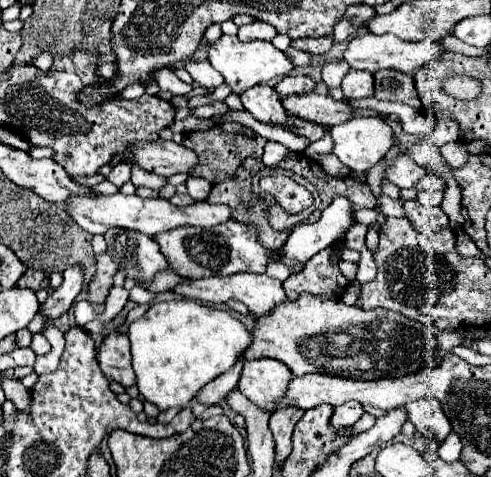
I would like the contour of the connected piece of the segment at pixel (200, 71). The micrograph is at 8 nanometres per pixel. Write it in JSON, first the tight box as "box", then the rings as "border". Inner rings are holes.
{"box":[184,59,224,89],"border":[[[188,59],[184,63],[184,69],[192,75],[192,79],[196,83],[200,83],[202,87],[208,89],[216,89],[220,83],[224,83],[222,75],[218,75],[218,71],[208,63],[208,61],[198,61],[198,59]]]}

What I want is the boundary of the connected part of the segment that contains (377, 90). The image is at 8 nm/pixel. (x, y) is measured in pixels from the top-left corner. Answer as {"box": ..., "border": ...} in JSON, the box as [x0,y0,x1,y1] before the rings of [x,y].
{"box":[374,69,422,109],"border":[[[382,69],[374,73],[374,97],[386,101],[398,101],[414,109],[422,109],[422,99],[416,89],[414,77],[394,69]]]}

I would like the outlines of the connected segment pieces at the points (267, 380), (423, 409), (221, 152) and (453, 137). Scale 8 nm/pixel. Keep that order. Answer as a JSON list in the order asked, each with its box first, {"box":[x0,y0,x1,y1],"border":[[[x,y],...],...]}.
[{"box":[238,359,292,413],"border":[[[272,359],[244,361],[238,389],[258,407],[274,413],[274,401],[284,393],[292,371]]]},{"box":[406,397,452,443],"border":[[[422,397],[414,403],[408,403],[406,409],[408,409],[408,419],[416,425],[416,431],[420,431],[430,441],[442,443],[450,435],[452,427],[436,399]]]},{"box":[182,123,266,185],"border":[[[220,123],[208,131],[186,133],[182,139],[182,145],[198,155],[198,167],[194,167],[194,173],[190,173],[190,175],[202,177],[214,185],[226,177],[232,177],[236,173],[238,165],[246,157],[262,157],[262,149],[266,145],[266,139],[256,135],[252,129],[248,129],[240,123]]]},{"box":[430,119,458,147],"border":[[[438,119],[430,141],[438,147],[458,141],[458,123],[454,123],[454,119]]]}]

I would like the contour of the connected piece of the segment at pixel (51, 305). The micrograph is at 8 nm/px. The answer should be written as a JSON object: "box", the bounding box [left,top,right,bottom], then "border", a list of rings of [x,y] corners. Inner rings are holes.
{"box":[40,267,82,321],"border":[[[68,267],[62,285],[56,291],[52,291],[52,295],[40,305],[42,315],[48,321],[62,317],[72,307],[80,291],[82,291],[82,267]]]}

